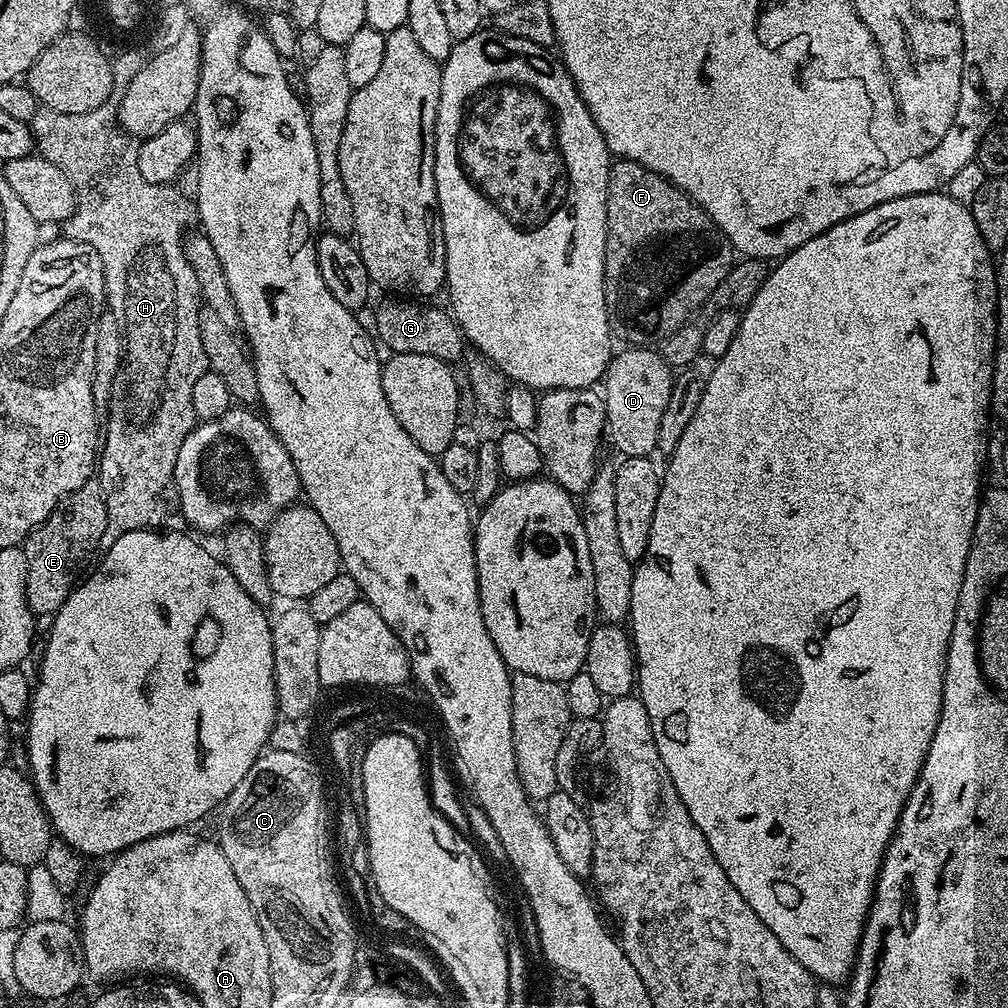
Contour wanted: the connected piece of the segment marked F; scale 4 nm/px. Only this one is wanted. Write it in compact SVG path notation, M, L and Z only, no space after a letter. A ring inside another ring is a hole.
M617 159L608 169L608 201L606 202L606 214L608 215L608 233L606 234L606 250L604 251L604 293L606 294L606 310L608 311L608 327L611 335L617 341L625 340L623 343L628 346L652 346L657 342L663 342L674 330L688 323L697 315L701 307L707 305L708 299L714 294L714 290L728 276L729 270L734 267L734 249L731 240L724 235L720 229L700 208L699 203L692 197L674 186L664 176L660 176L654 170L642 166L633 160Z

